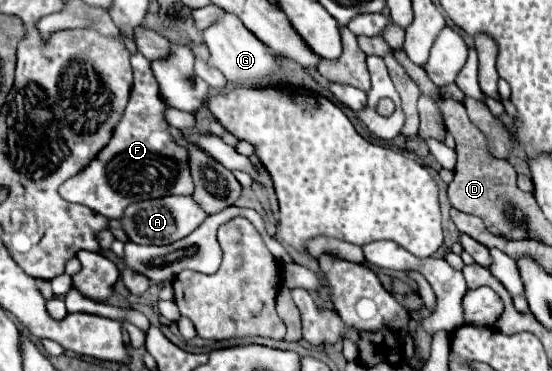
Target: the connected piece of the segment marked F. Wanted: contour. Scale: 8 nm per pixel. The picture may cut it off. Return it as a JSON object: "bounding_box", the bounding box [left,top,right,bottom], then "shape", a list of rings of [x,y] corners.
{"bounding_box":[60,54,194,218],"shape":[[[132,54],[134,84],[126,112],[114,128],[112,140],[102,152],[76,176],[60,186],[60,194],[68,202],[84,204],[98,210],[106,218],[122,218],[124,210],[140,200],[162,198],[168,194],[193,194],[194,185],[188,166],[188,150],[180,146],[166,122],[168,104],[160,96],[158,82],[150,70],[150,60],[142,54]]]}

